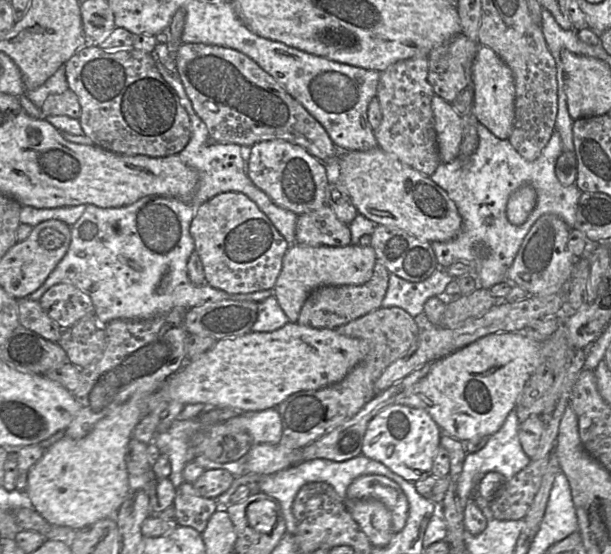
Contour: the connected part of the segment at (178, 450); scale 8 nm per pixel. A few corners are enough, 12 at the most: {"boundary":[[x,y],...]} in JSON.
{"boundary":[[176,419],[151,442],[171,463],[175,488],[185,481],[185,465],[196,457],[190,437],[199,419]]}

